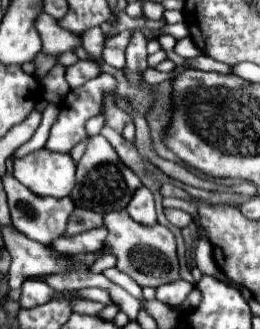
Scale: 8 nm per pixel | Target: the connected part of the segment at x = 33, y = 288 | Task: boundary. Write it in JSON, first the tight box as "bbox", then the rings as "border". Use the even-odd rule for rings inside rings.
{"bbox":[19,279,53,309],"border":[[[27,279],[21,287],[21,297],[19,297],[19,303],[21,307],[29,309],[29,307],[37,307],[37,305],[43,305],[45,301],[49,301],[53,295],[53,289],[47,287],[47,283],[43,281],[31,281]]]}

